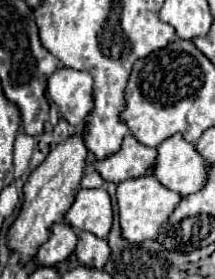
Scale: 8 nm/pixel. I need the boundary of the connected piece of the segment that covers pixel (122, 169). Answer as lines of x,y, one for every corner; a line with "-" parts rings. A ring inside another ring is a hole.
126,134
122,148
116,154
110,154
106,160
94,160
92,166
104,178
104,182
118,184
128,178
150,174
156,154
156,148
148,148
140,144
132,134

